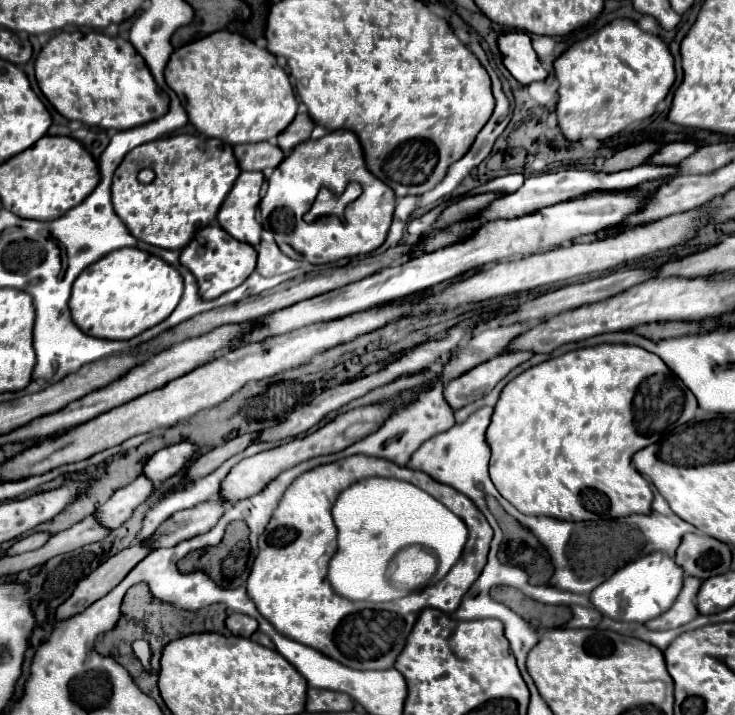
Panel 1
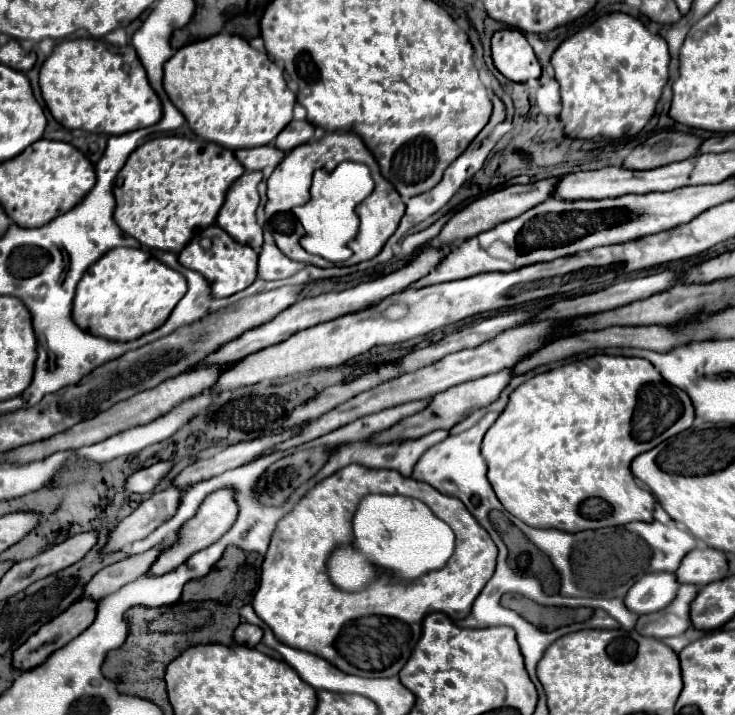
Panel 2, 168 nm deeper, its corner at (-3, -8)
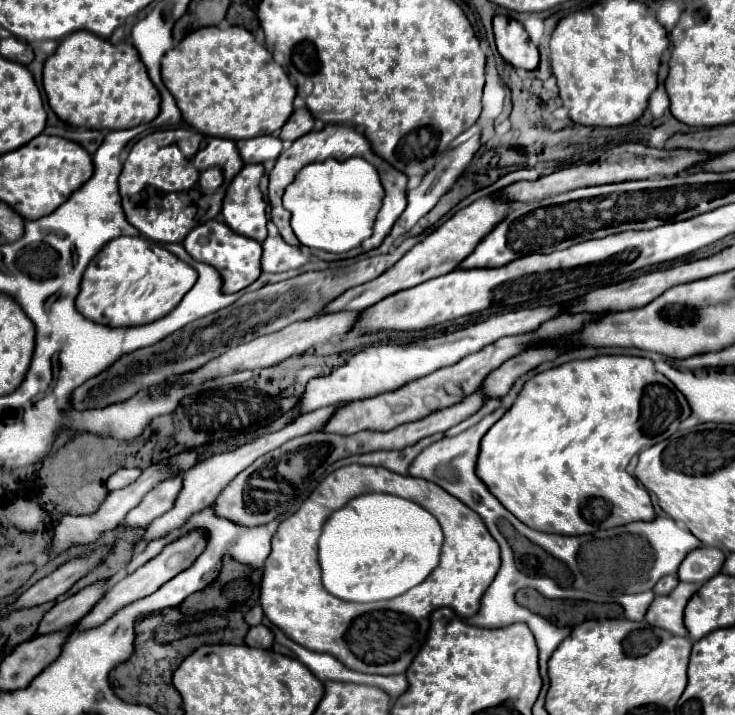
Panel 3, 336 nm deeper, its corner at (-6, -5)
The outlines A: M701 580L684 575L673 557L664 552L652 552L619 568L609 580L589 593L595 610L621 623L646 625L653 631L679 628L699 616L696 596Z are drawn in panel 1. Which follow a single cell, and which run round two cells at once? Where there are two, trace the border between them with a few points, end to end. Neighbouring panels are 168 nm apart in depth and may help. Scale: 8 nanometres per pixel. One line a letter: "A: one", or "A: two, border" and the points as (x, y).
A: two, border (685, 575), (681, 588), (671, 605), (644, 624)

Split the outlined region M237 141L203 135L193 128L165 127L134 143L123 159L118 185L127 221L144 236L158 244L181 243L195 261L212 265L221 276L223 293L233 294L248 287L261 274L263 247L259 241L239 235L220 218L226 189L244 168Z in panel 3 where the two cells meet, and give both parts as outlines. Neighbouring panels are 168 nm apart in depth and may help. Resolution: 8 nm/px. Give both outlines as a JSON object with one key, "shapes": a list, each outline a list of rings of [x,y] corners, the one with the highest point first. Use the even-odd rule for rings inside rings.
{"shapes":[[[[165,127],[134,143],[123,159],[118,185],[127,221],[144,236],[158,244],[181,243],[198,225],[220,217],[226,189],[244,168],[237,141],[203,135],[193,128]]],[[[220,217],[205,221],[205,223],[194,227],[186,235],[183,246],[195,261],[212,265],[218,270],[223,281],[223,293],[233,294],[241,291],[254,283],[261,274],[262,244],[255,239],[244,237],[244,235],[232,231]]]]}

